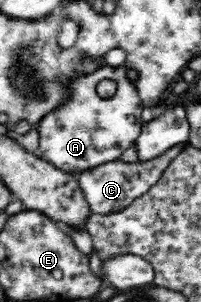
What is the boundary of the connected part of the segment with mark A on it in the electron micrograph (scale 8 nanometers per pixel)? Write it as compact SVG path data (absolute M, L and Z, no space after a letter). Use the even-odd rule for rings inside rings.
M105 65L93 73L79 74L69 82L69 97L36 126L40 159L59 170L79 175L119 160L133 146L144 124L141 118L144 107L135 83L127 78L127 70L125 65ZM103 79L113 79L117 83L115 93L107 98L100 97L95 89Z

